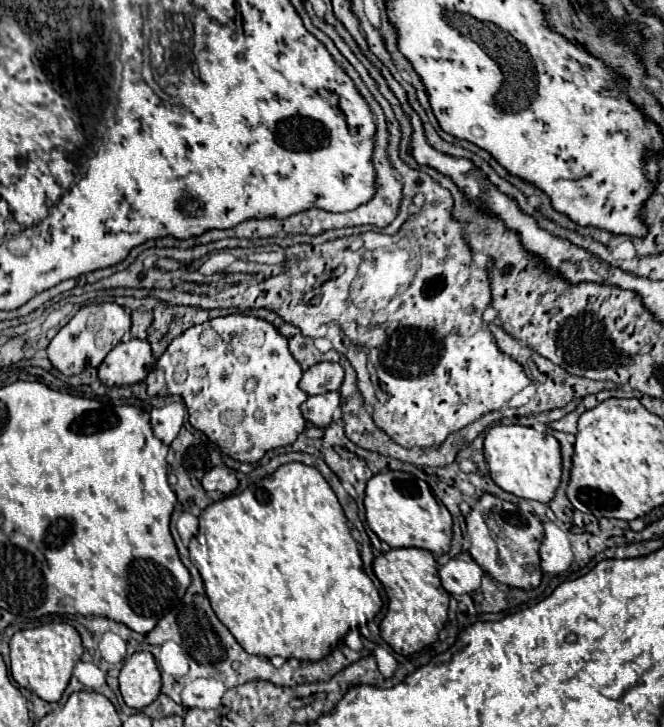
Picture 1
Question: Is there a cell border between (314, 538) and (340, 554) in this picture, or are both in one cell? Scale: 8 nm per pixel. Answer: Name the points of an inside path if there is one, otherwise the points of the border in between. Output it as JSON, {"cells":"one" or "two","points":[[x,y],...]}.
{"cells":"one","points":[[331,554],[341,551]]}

